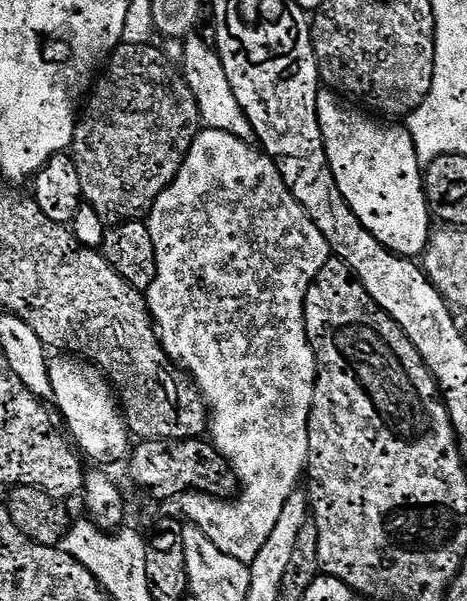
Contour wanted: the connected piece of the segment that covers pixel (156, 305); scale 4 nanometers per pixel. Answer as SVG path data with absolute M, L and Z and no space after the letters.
M204 128L197 132L190 150L180 163L180 169L176 171L176 177L172 179L168 189L152 203L152 210L146 217L156 255L156 277L146 289L146 299L148 311L152 313L152 322L156 326L156 335L160 337L160 345L164 348L165 354L172 359L173 364L188 373L192 383L204 397L210 413L210 443L222 453L226 462L230 462L240 483L240 491L233 500L215 500L203 492L184 493L188 500L179 497L178 508L181 512L179 515L191 527L200 530L214 546L218 546L222 554L230 554L230 558L238 558L238 562L247 565L251 565L258 550L266 546L266 538L270 538L278 517L282 515L282 506L286 506L290 494L297 491L299 484L296 483L299 480L301 483L308 467L308 419L316 389L316 355L312 345L308 343L304 325L304 299L318 270L322 270L322 266L326 266L330 258L326 238L314 226L312 219L304 213L294 194L290 194L275 160L259 147L251 148L252 146L247 140L239 140L232 134L213 128Z

